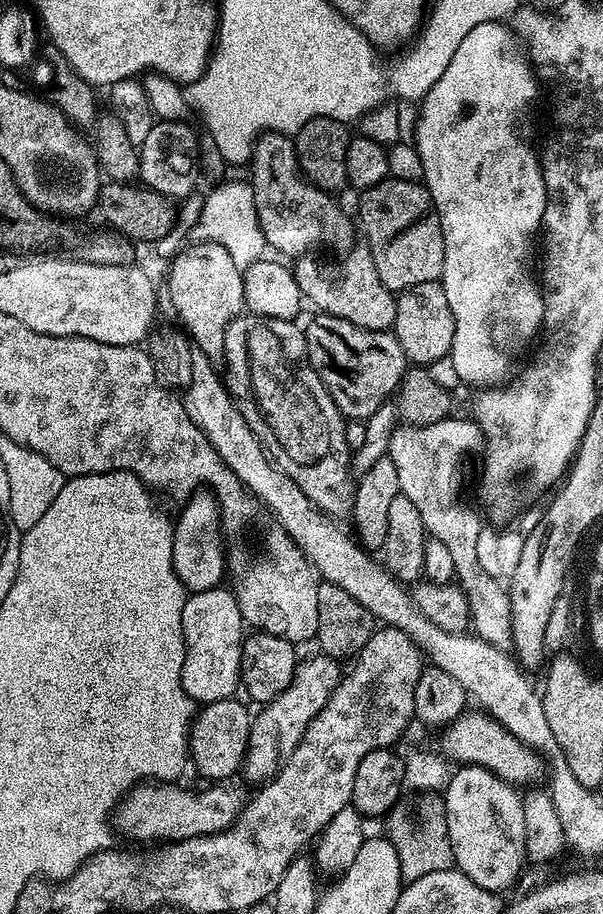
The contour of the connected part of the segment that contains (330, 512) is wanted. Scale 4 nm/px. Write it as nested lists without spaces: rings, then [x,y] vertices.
[[[251,314],[236,316],[230,326],[226,326],[222,364],[228,367],[226,387],[229,394],[273,465],[295,482],[298,490],[316,504],[318,511],[331,518],[351,517],[354,480],[350,475],[350,453],[346,446],[346,417],[340,413],[340,407],[330,398],[328,387],[308,361],[304,328],[292,320]]]

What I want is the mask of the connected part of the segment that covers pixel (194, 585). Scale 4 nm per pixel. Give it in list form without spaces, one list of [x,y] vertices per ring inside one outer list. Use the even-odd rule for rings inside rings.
[[[197,490],[187,497],[184,509],[180,512],[180,517],[175,517],[172,530],[172,561],[174,570],[178,578],[184,583],[185,589],[189,593],[210,590],[221,587],[223,578],[226,576],[226,556],[224,560],[224,536],[222,531],[222,517],[220,515],[220,505],[216,503],[216,497],[208,490]]]

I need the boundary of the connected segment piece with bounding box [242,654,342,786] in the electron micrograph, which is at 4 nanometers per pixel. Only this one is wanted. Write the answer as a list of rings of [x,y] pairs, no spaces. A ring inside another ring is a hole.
[[[315,654],[309,660],[301,659],[294,670],[294,678],[278,698],[259,709],[260,713],[252,716],[252,725],[248,735],[248,752],[244,756],[242,776],[253,780],[256,786],[263,786],[276,777],[280,770],[282,757],[294,751],[298,742],[306,734],[310,722],[324,707],[334,694],[342,679],[339,659]],[[281,755],[281,756],[280,756]]]

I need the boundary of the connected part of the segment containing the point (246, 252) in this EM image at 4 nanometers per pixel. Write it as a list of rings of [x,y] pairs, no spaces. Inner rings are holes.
[[[232,180],[229,184],[220,184],[204,200],[204,209],[192,228],[191,239],[196,242],[213,240],[220,244],[234,258],[240,269],[249,268],[255,260],[265,255],[266,243],[263,230],[260,229],[255,208],[255,196],[251,183]]]

